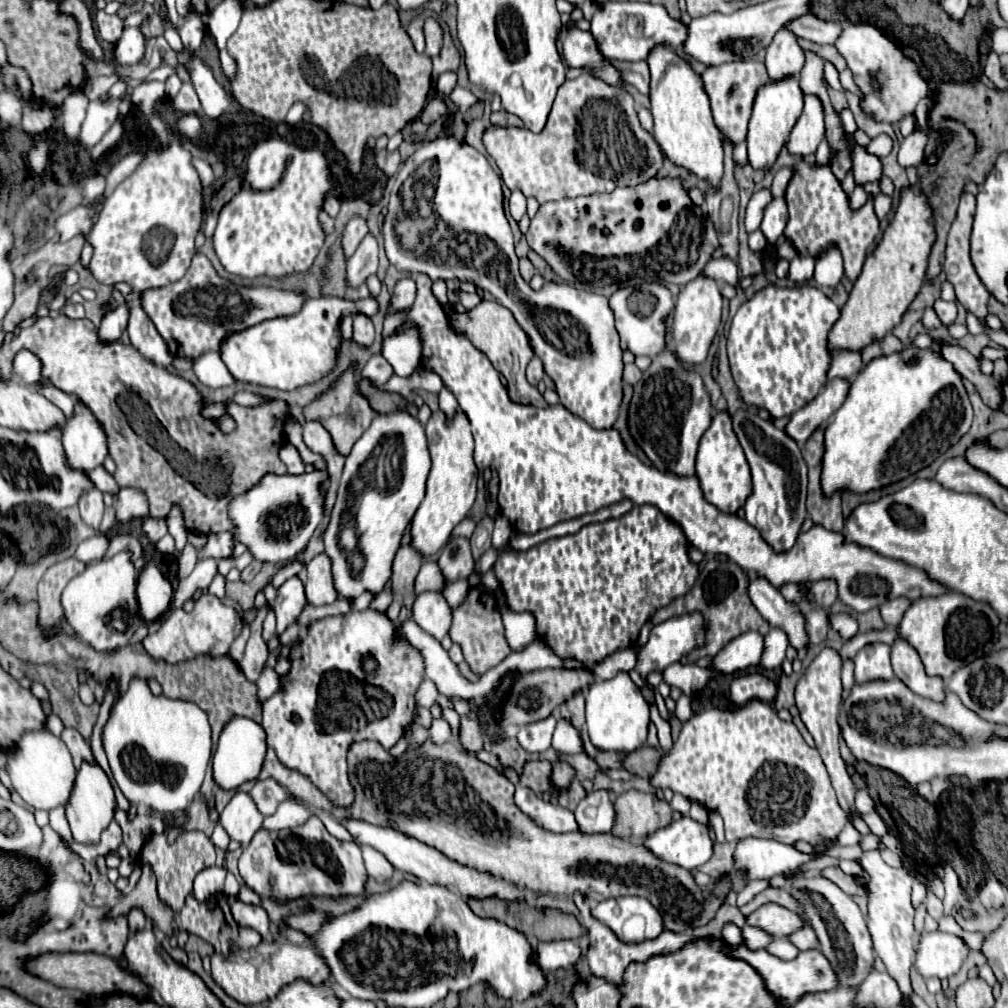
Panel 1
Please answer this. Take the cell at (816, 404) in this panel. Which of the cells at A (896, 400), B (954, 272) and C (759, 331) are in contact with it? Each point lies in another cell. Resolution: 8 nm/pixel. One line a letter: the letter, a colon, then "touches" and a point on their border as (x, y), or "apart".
A: touches (841, 405)
B: apart
C: touches (811, 399)

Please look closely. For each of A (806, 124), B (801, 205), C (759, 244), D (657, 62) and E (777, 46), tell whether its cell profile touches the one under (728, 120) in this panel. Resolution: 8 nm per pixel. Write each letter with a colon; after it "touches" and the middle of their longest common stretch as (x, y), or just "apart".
A: apart
B: apart
C: apart
D: touches (710, 108)
E: touches (766, 69)

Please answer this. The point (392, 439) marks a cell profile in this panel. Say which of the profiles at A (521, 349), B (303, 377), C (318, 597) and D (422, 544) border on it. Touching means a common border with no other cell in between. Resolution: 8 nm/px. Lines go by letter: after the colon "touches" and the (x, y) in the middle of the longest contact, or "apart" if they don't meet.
A: apart
B: apart
C: touches (331, 573)
D: touches (426, 476)

